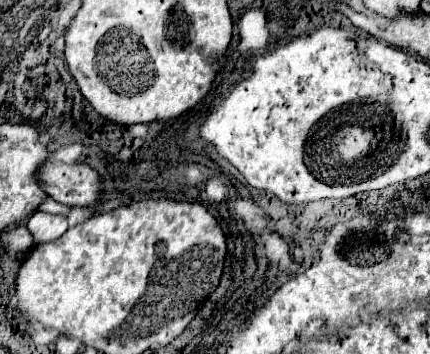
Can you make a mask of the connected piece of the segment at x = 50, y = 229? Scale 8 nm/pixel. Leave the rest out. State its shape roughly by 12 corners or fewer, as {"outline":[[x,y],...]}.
{"outline":[[34,212],[28,230],[34,242],[50,242],[66,228],[64,216]]}

